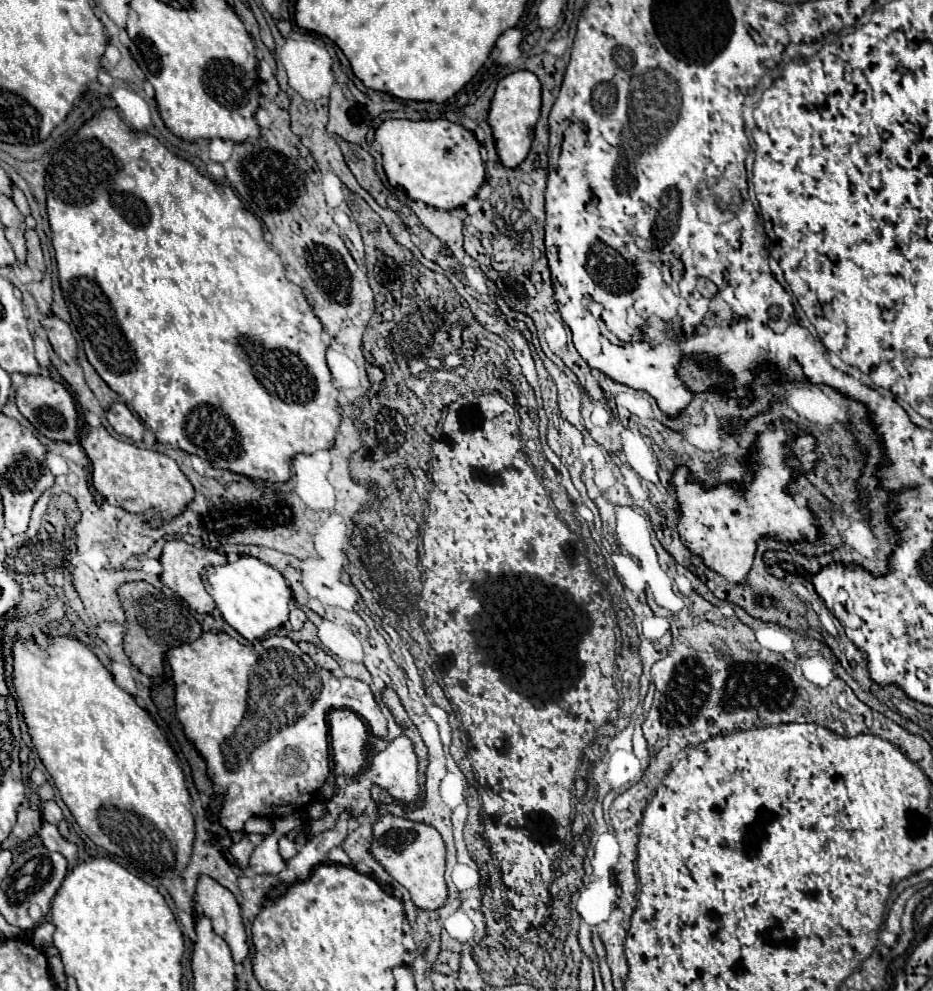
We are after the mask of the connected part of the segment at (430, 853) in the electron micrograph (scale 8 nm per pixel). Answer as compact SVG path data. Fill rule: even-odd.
M384 813L372 823L370 855L386 869L388 875L410 891L410 899L418 909L438 909L446 901L446 849L440 833L432 825Z

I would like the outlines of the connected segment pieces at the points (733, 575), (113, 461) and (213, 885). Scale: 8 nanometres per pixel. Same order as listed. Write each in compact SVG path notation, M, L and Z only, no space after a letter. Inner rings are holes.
M784 419L770 423L766 431L758 433L756 441L748 449L742 467L750 481L740 479L738 483L718 483L714 487L706 487L702 481L692 479L686 465L676 467L670 477L670 487L674 489L678 501L676 529L682 543L694 555L702 557L708 569L714 569L730 583L740 585L746 581L746 573L754 563L760 539L776 539L788 545L798 541L818 541L822 531L816 525L816 515L808 505L798 507L794 495L788 491L788 485L798 477L812 473L818 461L820 453L816 437L802 429L790 429L790 423ZM786 457L794 459L794 467L786 461Z
M84 425L80 445L84 447L92 465L90 475L94 489L130 513L150 515L154 511L162 511L164 515L172 517L184 511L194 497L194 489L186 475L178 469L176 461L164 453L140 449L132 443L118 441L102 425L100 427Z
M200 875L196 885L196 907L210 917L214 931L228 943L234 961L242 963L248 955L248 943L240 905L232 891L222 887L212 877Z

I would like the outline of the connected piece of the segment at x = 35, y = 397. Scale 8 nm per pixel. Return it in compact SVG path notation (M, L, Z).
M26 375L26 383L16 389L16 405L20 413L52 441L78 441L78 413L72 395L62 383L44 375Z

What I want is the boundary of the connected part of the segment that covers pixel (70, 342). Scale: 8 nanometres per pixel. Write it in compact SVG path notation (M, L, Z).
M50 313L50 315L42 317L40 325L44 327L44 331L48 335L48 341L52 343L54 351L58 353L58 357L64 359L66 363L74 363L78 347L76 347L76 339L74 339L68 323Z

